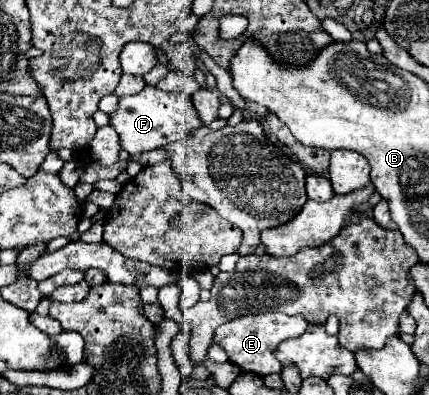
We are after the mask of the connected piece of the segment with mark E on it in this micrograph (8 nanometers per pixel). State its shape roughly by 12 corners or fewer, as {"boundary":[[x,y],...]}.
{"boundary":[[246,315],[216,329],[234,365],[280,373],[274,349],[300,337],[302,315]]}

